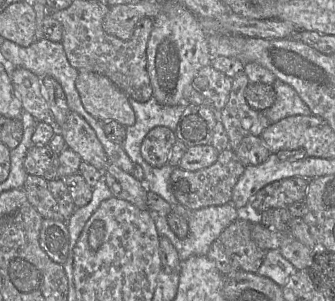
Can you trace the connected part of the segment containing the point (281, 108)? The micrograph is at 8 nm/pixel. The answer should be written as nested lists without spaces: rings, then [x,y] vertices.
[[[276,78],[273,88],[276,93],[274,104],[270,108],[260,111],[270,120],[271,124],[289,116],[313,114],[289,84]]]

